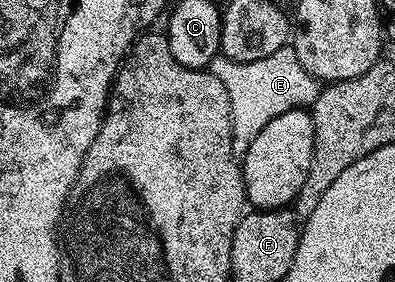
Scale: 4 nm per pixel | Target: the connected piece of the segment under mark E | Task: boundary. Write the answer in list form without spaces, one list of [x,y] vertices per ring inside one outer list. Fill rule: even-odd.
[[[291,45],[277,49],[277,53],[269,53],[269,57],[261,57],[261,61],[238,63],[236,59],[217,57],[209,69],[219,78],[221,85],[225,85],[225,93],[229,93],[231,140],[236,157],[247,152],[257,133],[261,133],[273,117],[310,108],[321,90],[316,79],[304,69],[301,61],[297,61],[297,53]]]

